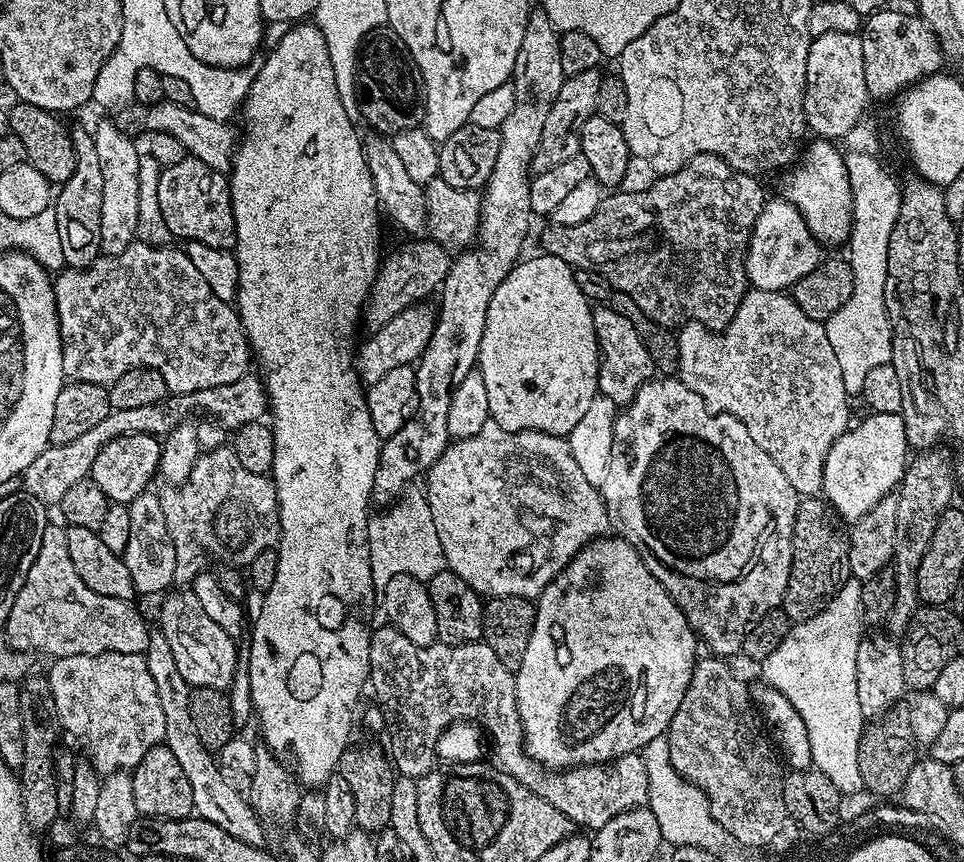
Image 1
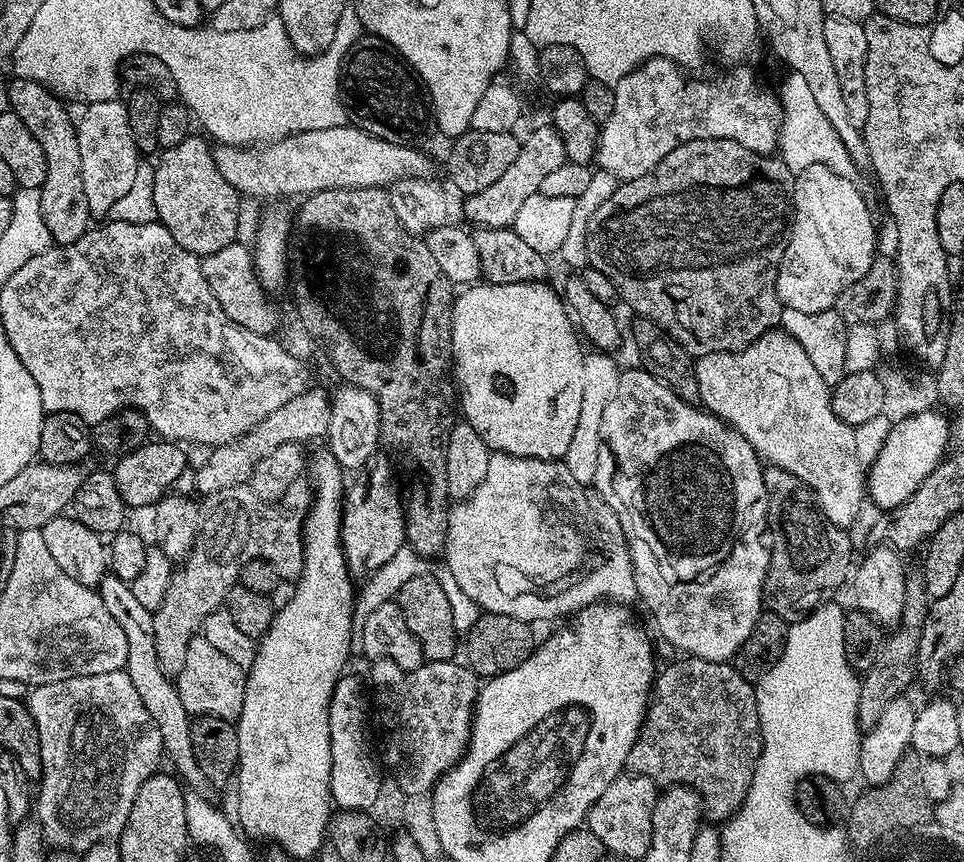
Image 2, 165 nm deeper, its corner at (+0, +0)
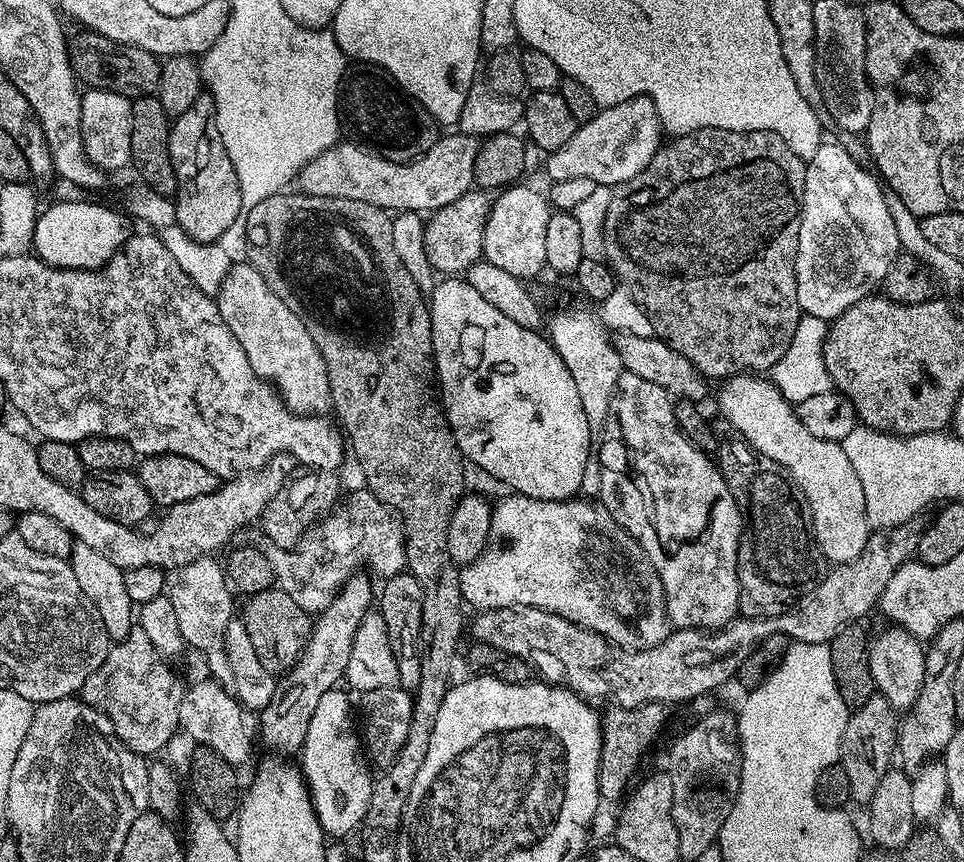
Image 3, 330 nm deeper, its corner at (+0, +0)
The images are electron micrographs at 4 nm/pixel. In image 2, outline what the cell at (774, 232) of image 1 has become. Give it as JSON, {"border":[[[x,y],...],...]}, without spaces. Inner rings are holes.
{"border":[[[821,164],[810,166],[806,170],[795,173],[796,185],[792,191],[792,219],[788,234],[788,245],[782,254],[782,262],[778,270],[778,298],[785,308],[802,310],[806,314],[818,314],[836,307],[838,294],[846,290],[854,282],[870,270],[870,266],[878,259],[876,252],[876,226],[872,222],[872,214],[864,202],[859,190],[852,185],[847,176],[834,174]]]}

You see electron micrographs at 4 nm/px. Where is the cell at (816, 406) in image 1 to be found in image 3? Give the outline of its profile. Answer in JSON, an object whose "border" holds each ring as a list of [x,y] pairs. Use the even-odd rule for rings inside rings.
{"border":[[[741,374],[727,377],[720,388],[720,412],[732,423],[736,432],[741,432],[748,441],[747,447],[753,453],[774,460],[789,472],[793,481],[800,487],[806,499],[812,522],[812,535],[816,537],[816,546],[820,555],[829,565],[849,564],[868,545],[870,529],[866,518],[866,498],[862,498],[862,482],[846,458],[843,443],[823,441],[806,430],[796,416],[794,404],[787,400],[775,387],[771,379],[760,374]]]}

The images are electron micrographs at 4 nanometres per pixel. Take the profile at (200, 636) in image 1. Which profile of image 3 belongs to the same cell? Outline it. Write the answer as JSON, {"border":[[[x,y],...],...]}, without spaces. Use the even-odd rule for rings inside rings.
{"border":[[[203,678],[196,685],[185,687],[184,697],[180,703],[180,728],[185,732],[192,744],[196,746],[208,747],[216,755],[220,755],[226,763],[233,766],[240,766],[248,760],[248,755],[252,752],[252,736],[254,740],[254,732],[248,729],[249,717],[246,715],[246,710],[241,706],[240,701],[225,685],[217,684],[211,678]]]}

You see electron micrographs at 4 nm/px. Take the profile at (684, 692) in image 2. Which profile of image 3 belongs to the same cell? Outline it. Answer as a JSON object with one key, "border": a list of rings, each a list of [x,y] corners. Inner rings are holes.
{"border":[[[646,703],[636,707],[611,704],[605,709],[601,711],[600,729],[603,732],[603,742],[599,764],[599,786],[601,801],[608,804],[616,801],[619,803],[625,797],[634,774],[664,726],[667,709],[658,703]]]}

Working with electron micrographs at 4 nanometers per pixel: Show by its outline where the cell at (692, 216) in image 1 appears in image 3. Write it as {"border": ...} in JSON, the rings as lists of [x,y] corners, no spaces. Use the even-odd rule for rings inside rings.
{"border":[[[703,128],[669,139],[638,175],[630,178],[625,184],[615,185],[610,198],[610,208],[606,213],[603,259],[616,273],[617,281],[630,289],[636,303],[650,318],[652,332],[674,350],[678,350],[678,354],[690,358],[690,362],[705,378],[767,373],[786,354],[790,340],[794,338],[802,315],[796,285],[796,255],[805,167],[805,157],[794,154],[794,150],[790,150],[790,146],[786,146],[786,142],[782,142],[782,138],[778,138],[778,134],[773,132],[735,132],[721,128]]]}

